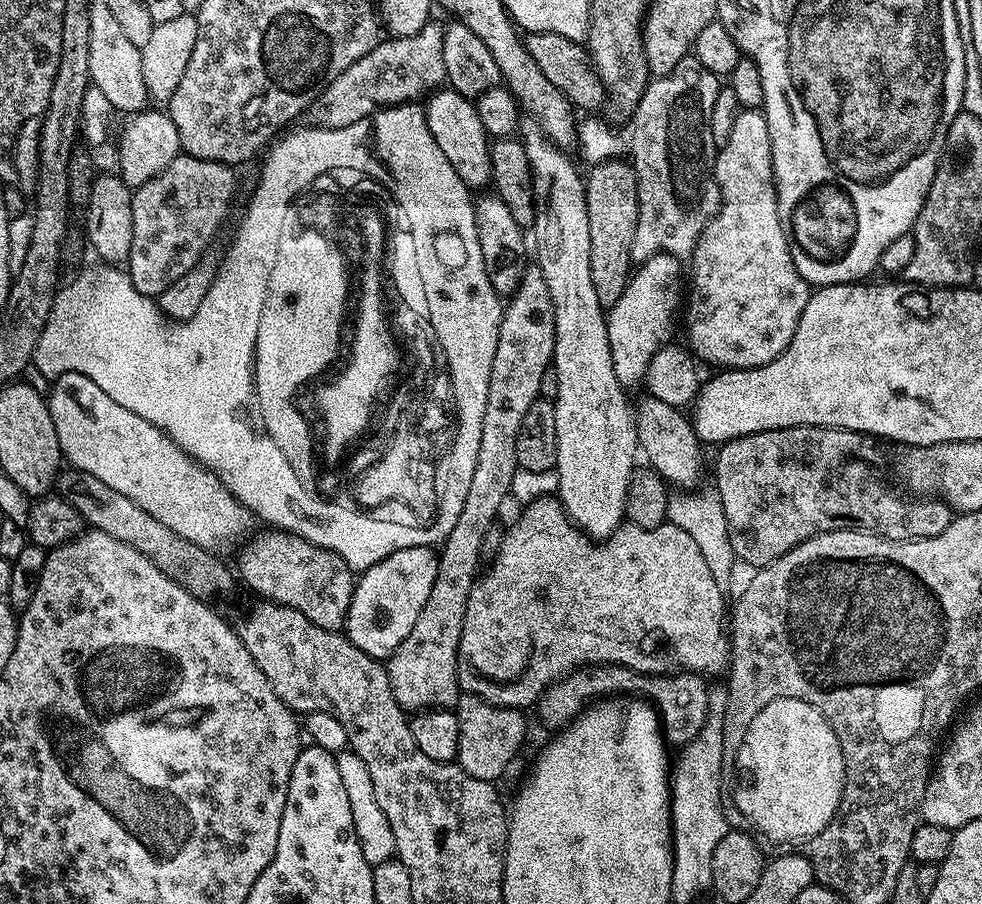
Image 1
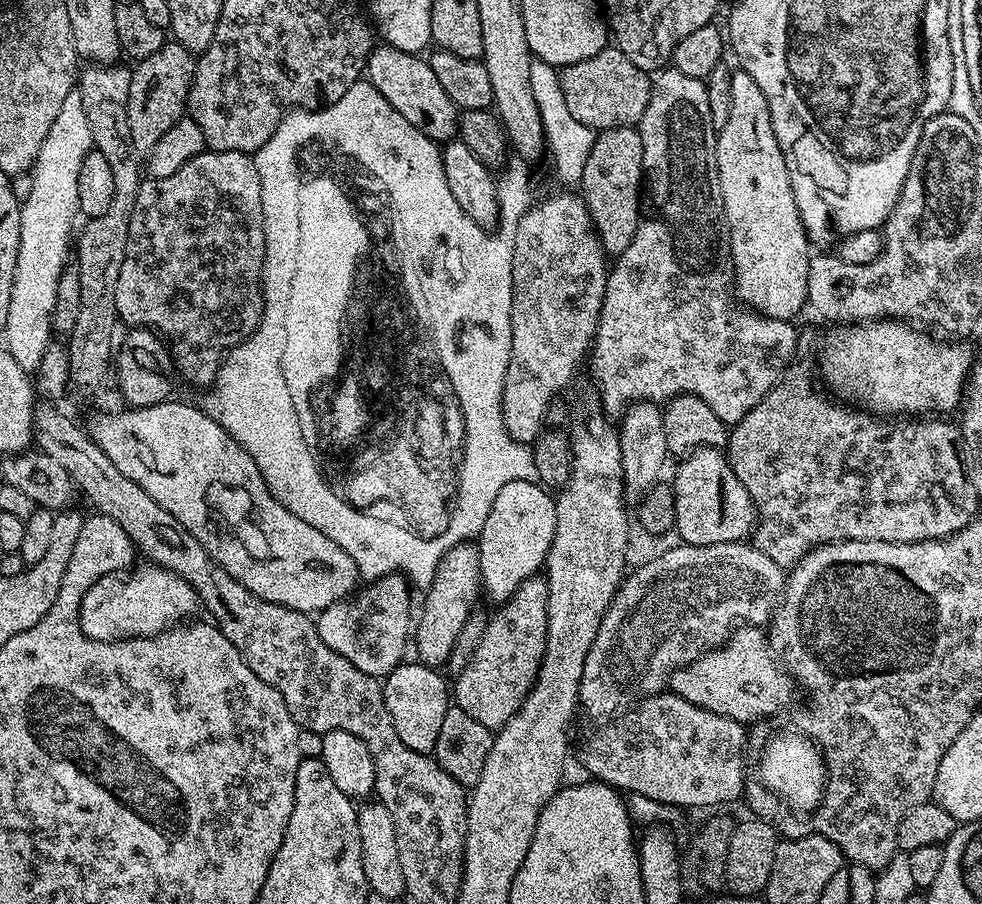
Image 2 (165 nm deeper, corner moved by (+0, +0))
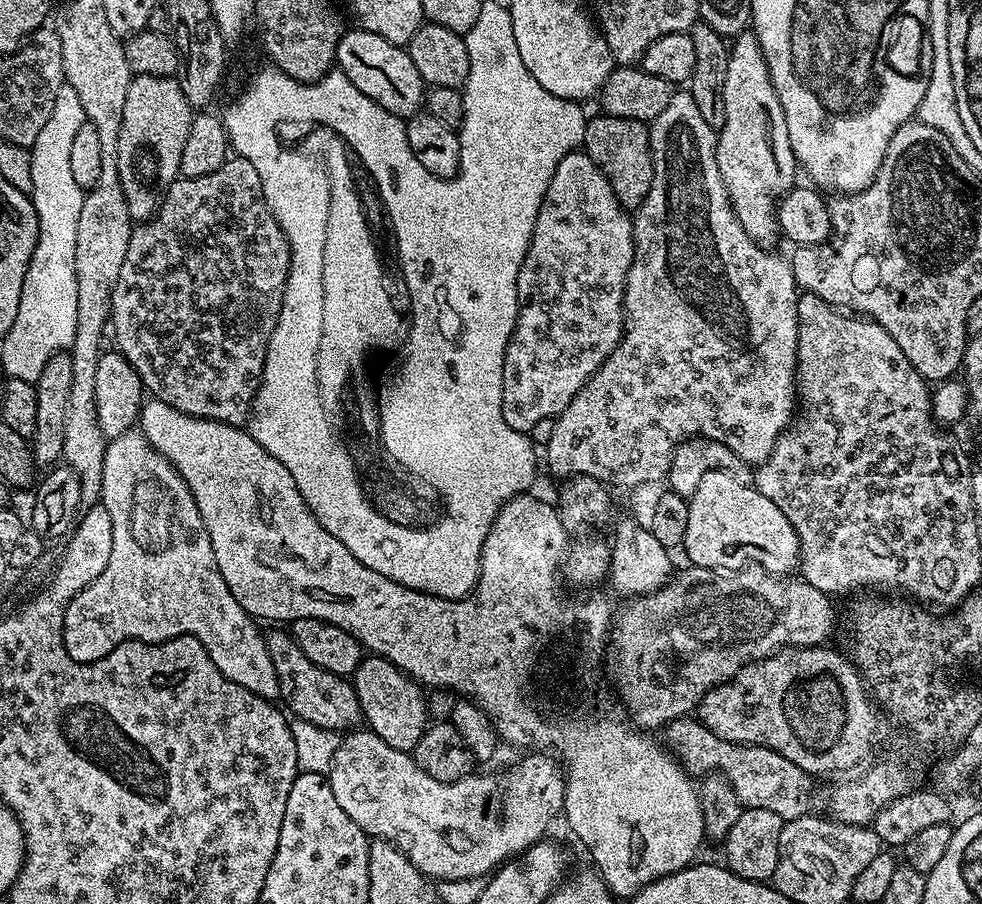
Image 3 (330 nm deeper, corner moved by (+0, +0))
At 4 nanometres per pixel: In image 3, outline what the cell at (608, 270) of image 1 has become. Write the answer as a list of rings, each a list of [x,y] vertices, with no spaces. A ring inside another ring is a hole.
[[[597,114],[584,126],[583,151],[606,174],[618,202],[629,210],[639,209],[652,185],[654,166],[648,137],[649,125],[630,117],[612,117]]]

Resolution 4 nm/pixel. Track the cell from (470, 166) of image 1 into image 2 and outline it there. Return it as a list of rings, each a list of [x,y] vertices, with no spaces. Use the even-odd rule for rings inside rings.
[[[376,46],[368,55],[366,79],[368,83],[374,86],[374,90],[378,90],[378,94],[382,94],[382,98],[386,98],[386,102],[390,102],[390,106],[394,106],[394,110],[398,110],[398,114],[402,114],[402,118],[406,118],[406,122],[410,122],[410,126],[422,130],[422,134],[426,134],[431,140],[447,142],[457,135],[457,106],[454,102],[450,102],[446,90],[442,90],[438,77],[434,74],[432,67],[428,65],[427,59],[410,52],[403,52],[397,48]]]

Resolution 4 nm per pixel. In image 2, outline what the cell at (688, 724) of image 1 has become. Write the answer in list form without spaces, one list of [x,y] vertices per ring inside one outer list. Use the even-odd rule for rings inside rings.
[[[671,690],[659,696],[650,696],[640,701],[633,720],[613,719],[605,723],[601,732],[596,732],[584,744],[580,760],[593,781],[609,784],[621,793],[644,796],[654,804],[666,804],[673,810],[679,808],[712,808],[715,804],[739,801],[744,795],[744,732],[745,725],[737,720],[714,714],[686,702]]]

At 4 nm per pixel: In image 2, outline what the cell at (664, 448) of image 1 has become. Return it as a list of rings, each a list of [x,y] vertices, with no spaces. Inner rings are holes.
[[[695,448],[692,452],[687,453],[683,457],[684,460],[676,468],[676,477],[670,480],[672,489],[674,490],[674,510],[676,511],[675,535],[680,535],[679,539],[685,544],[693,544],[694,546],[710,546],[711,544],[721,544],[722,542],[734,542],[735,540],[743,541],[745,538],[751,537],[756,526],[756,507],[750,498],[750,494],[746,490],[746,486],[742,486],[742,482],[738,482],[738,474],[734,474],[734,470],[730,466],[727,455],[718,448]]]

